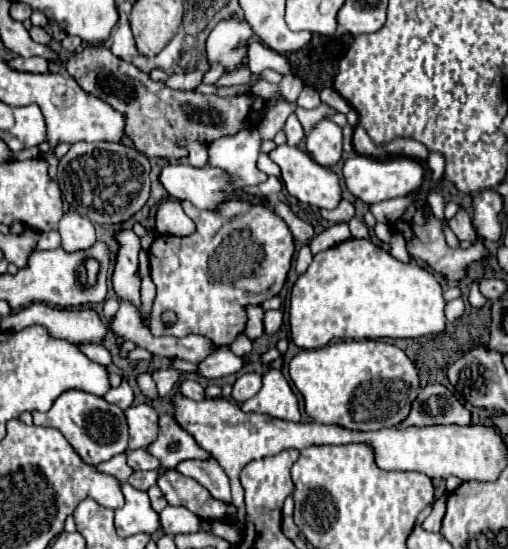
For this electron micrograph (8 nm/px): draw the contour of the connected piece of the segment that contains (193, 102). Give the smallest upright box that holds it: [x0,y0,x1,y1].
[67,44,265,160]

